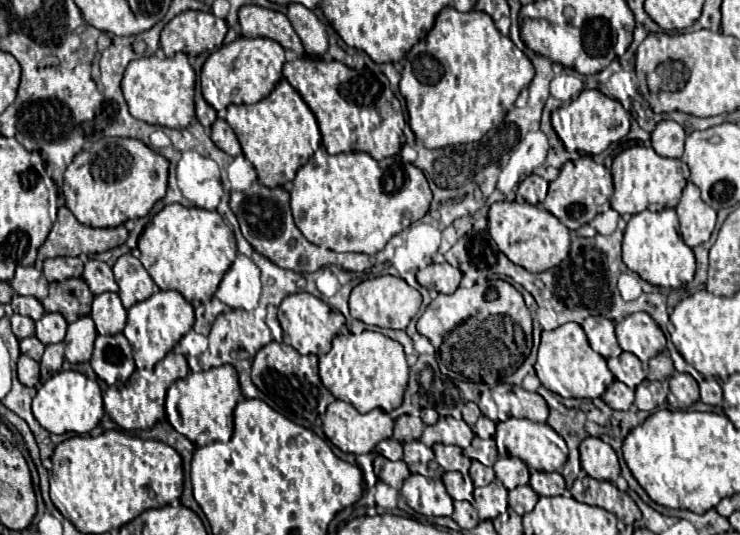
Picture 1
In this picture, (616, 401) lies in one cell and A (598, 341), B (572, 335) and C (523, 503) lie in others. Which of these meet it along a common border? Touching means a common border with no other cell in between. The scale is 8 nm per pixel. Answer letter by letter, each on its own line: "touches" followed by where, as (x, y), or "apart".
A: apart
B: touches (607, 388)
C: apart

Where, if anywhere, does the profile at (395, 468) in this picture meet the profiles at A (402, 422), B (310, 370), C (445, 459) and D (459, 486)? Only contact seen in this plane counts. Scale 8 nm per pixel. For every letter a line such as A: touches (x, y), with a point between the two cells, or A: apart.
A: apart
B: apart
C: apart
D: apart

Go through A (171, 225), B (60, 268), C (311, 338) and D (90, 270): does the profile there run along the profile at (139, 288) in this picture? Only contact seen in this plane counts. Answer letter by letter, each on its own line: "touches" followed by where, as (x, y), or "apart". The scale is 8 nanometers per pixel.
A: touches (146, 270)
B: apart
C: apart
D: touches (114, 278)

